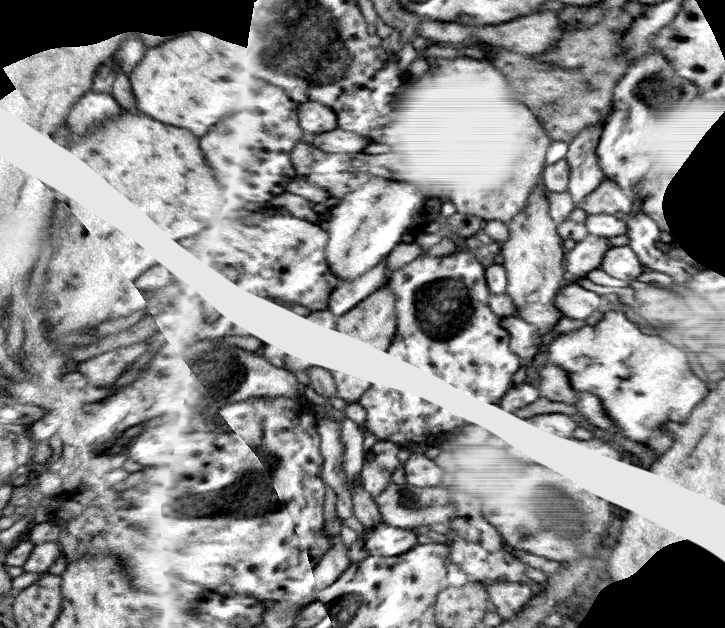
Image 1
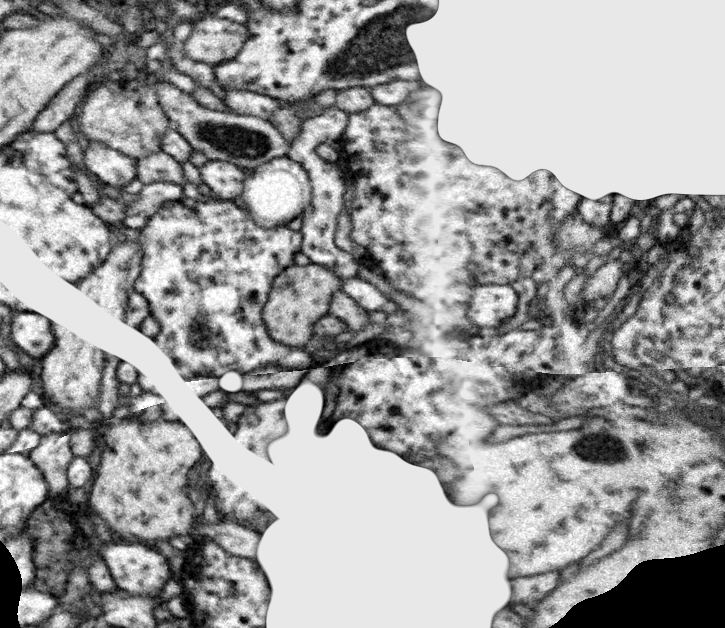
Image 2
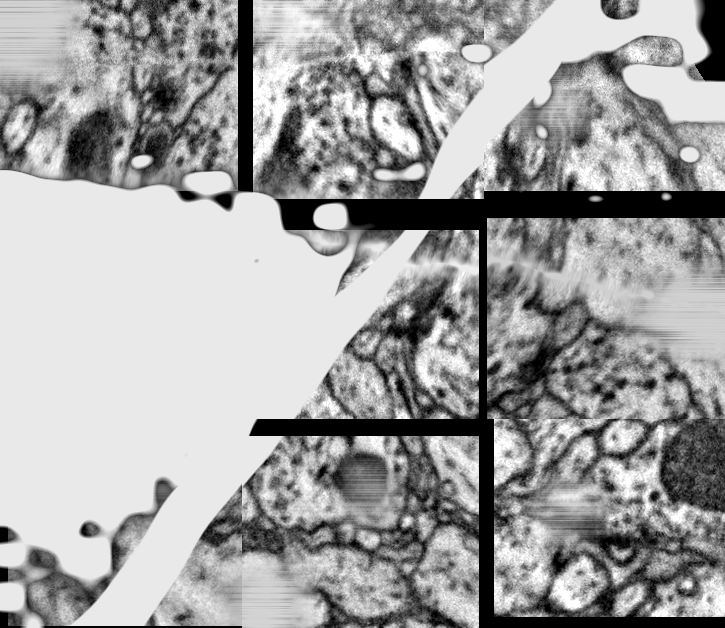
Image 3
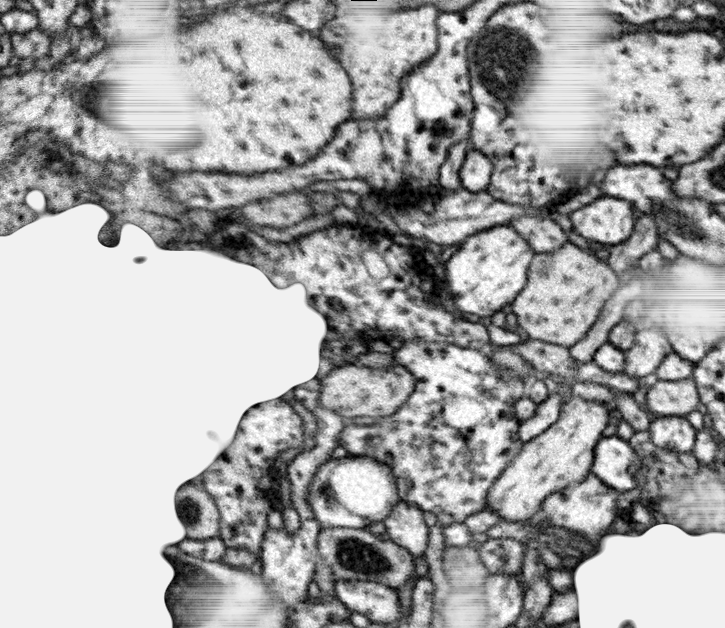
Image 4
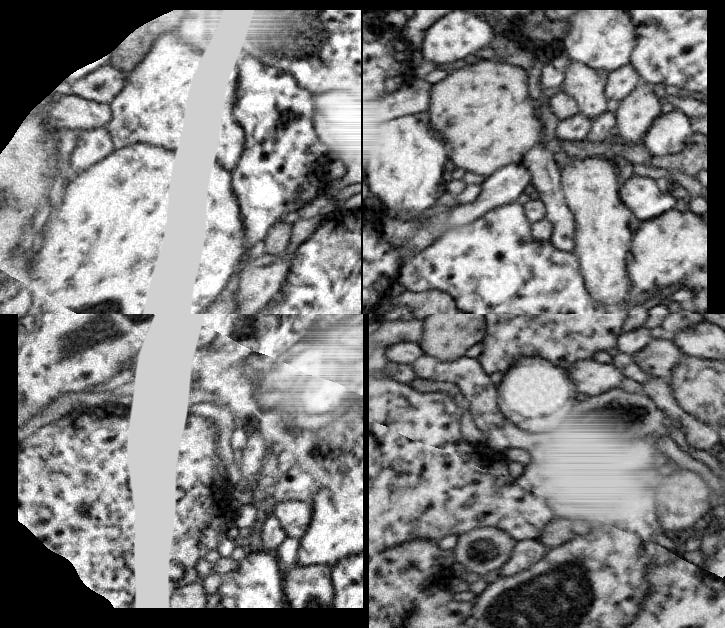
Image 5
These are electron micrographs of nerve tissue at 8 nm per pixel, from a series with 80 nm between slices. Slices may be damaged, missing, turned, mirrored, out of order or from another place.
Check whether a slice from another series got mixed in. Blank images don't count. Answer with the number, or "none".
none

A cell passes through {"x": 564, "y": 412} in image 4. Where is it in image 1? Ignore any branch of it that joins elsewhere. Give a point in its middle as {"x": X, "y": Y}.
{"x": 534, "y": 254}

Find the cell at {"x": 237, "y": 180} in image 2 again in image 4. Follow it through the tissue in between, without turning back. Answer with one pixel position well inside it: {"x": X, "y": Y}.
{"x": 406, "y": 524}

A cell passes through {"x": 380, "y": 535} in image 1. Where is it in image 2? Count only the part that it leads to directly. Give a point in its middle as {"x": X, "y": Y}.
{"x": 247, "y": 103}

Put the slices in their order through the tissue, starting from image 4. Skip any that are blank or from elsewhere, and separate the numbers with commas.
4, 5, 2, 3, 1

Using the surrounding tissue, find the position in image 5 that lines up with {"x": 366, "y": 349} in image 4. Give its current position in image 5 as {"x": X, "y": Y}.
{"x": 393, "y": 311}

